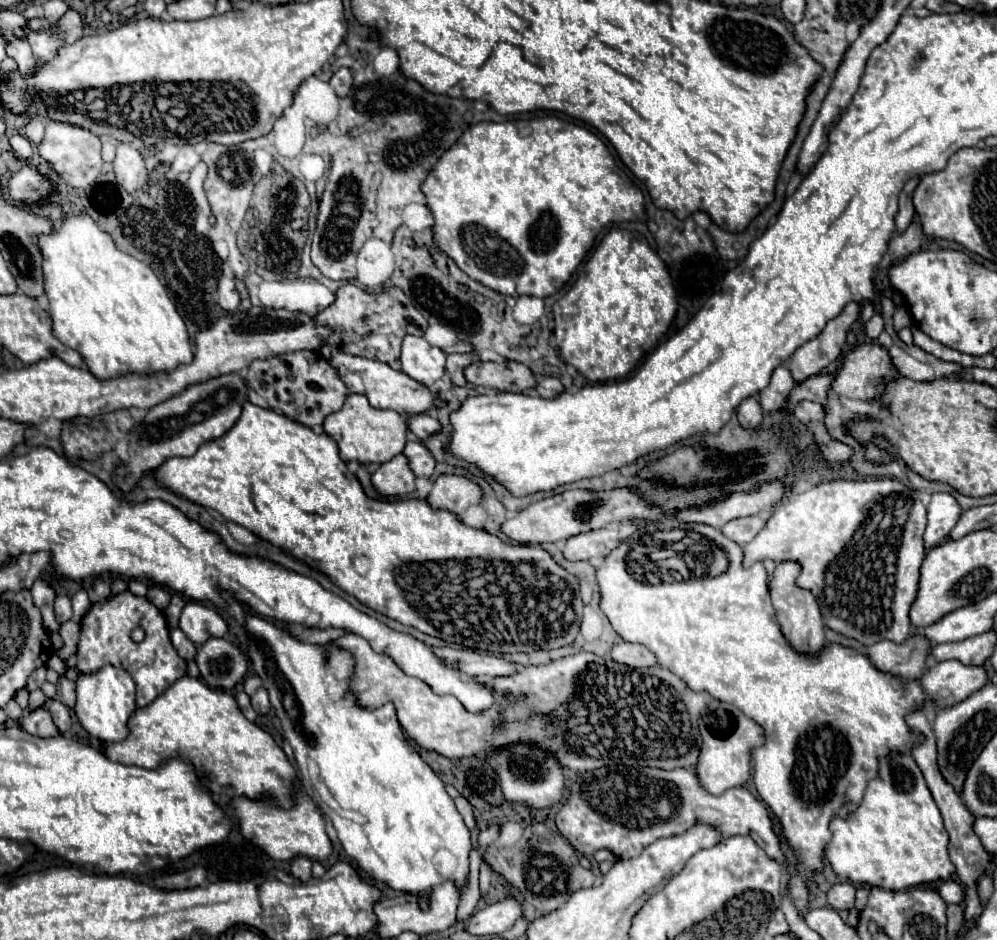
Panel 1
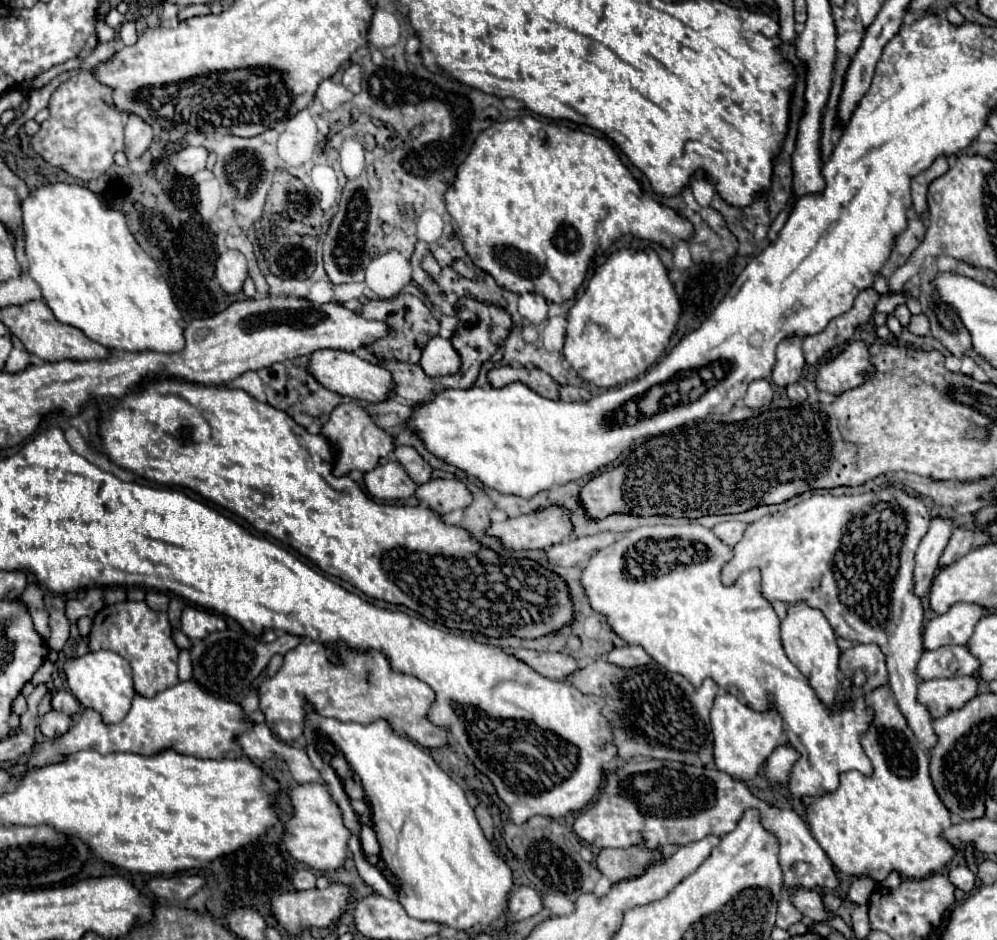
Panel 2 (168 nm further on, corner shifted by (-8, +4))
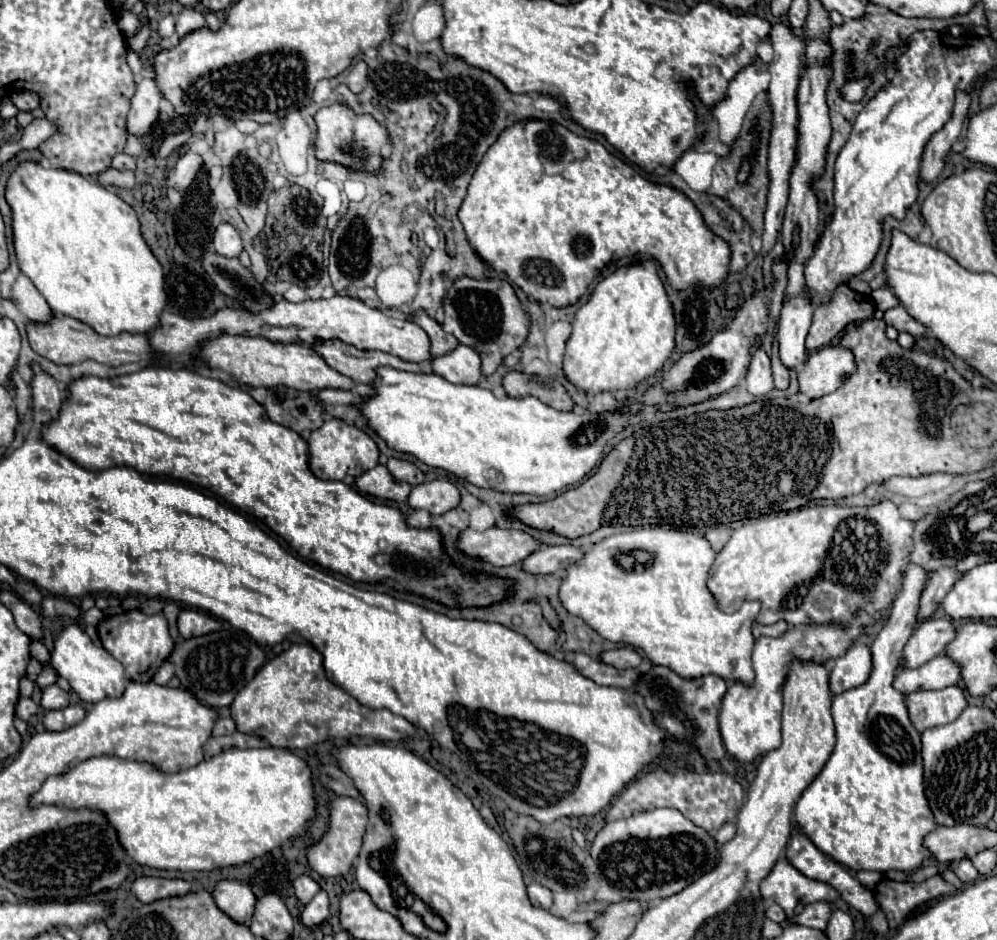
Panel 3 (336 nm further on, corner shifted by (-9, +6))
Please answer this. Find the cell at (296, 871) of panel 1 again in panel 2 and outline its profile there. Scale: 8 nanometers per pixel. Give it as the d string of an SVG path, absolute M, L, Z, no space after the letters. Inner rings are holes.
M299 870L295 876L293 876L293 886L297 890L309 890L315 886L315 880L317 876L311 872L311 870Z

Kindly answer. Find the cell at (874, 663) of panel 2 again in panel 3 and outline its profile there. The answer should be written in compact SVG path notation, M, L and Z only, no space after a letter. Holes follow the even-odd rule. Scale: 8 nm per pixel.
M856 642L846 652L846 656L836 658L830 666L828 682L830 682L832 696L842 694L844 690L850 690L850 688L866 682L866 678L870 676L870 670L872 670L870 650L868 650L866 644Z

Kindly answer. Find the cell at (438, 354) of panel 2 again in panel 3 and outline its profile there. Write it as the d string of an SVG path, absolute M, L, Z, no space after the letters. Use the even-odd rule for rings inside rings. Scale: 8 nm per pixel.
M458 346L454 352L446 356L438 356L432 360L432 370L446 378L452 384L466 384L466 386L478 386L482 382L482 368L480 368L480 356L476 350L470 350L468 346Z

